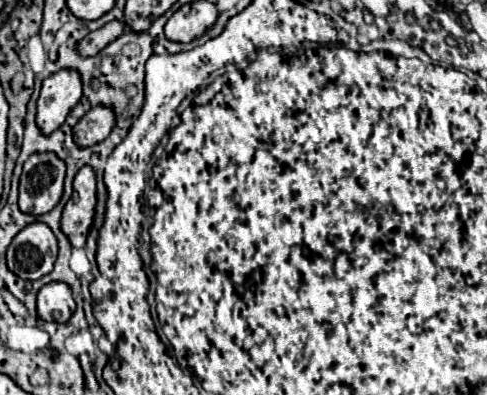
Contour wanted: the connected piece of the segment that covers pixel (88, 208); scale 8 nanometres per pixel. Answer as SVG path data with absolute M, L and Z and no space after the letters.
M85 165L79 169L73 181L73 197L65 205L65 215L61 219L61 229L69 235L73 247L83 247L89 235L89 229L95 219L97 207L97 181L93 167Z

